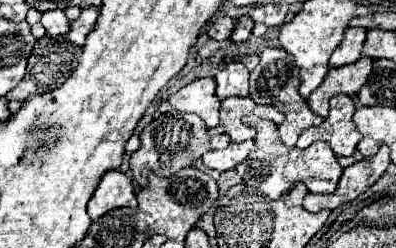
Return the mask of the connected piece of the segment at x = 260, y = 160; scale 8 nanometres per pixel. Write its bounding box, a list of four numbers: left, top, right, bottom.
[236,116,342,200]

